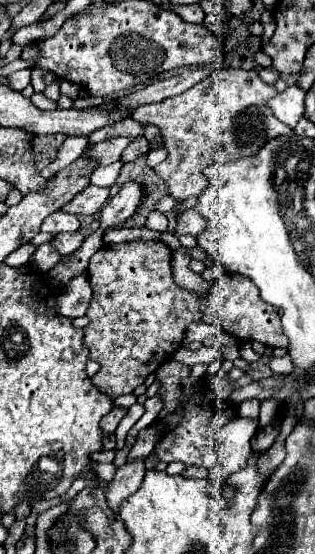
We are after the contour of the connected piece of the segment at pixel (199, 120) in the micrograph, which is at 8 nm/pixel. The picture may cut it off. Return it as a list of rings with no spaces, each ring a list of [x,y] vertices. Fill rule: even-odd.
[[[224,67],[178,97],[140,105],[132,113],[132,119],[144,125],[156,125],[164,135],[168,157],[154,167],[154,171],[166,181],[168,193],[178,201],[200,197],[208,185],[204,169],[220,163],[218,151],[226,151],[226,161],[232,161],[258,153],[258,149],[274,137],[294,135],[294,131],[282,125],[268,109],[268,99],[276,93],[274,85],[264,83],[256,71]]]

